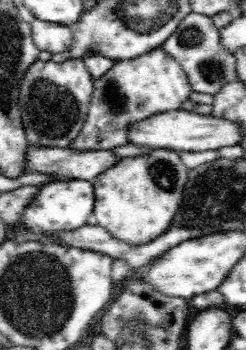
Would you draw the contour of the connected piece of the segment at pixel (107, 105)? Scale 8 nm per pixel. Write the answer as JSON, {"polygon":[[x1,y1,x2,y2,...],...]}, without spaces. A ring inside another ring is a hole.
{"polygon":[[161,46,145,55,138,56,138,58,115,63,105,75,93,81,91,103,86,122,82,126,78,141,70,148,75,148,75,150,111,150,118,148,118,146,131,144,129,133,132,124,143,122,156,114,180,110,182,104,190,99,192,92,186,71,176,62,176,59,168,56]]}

